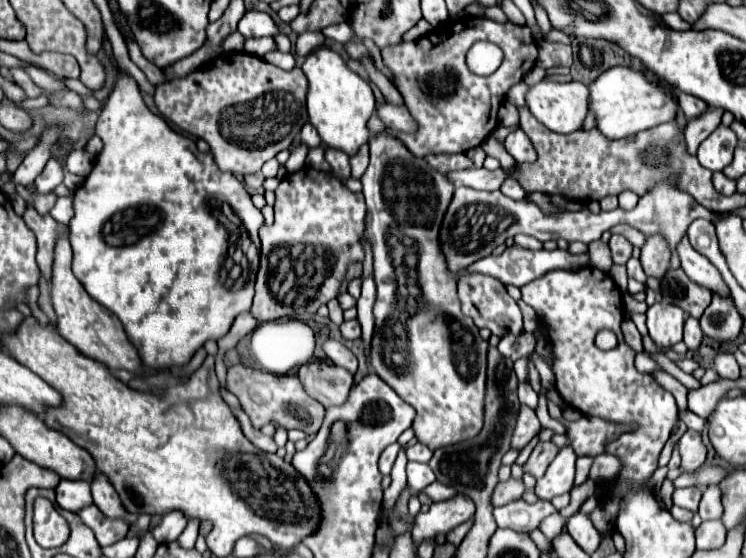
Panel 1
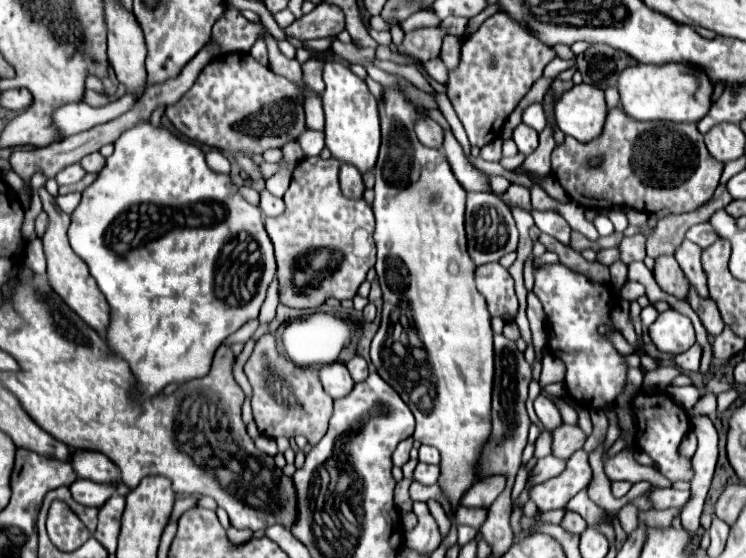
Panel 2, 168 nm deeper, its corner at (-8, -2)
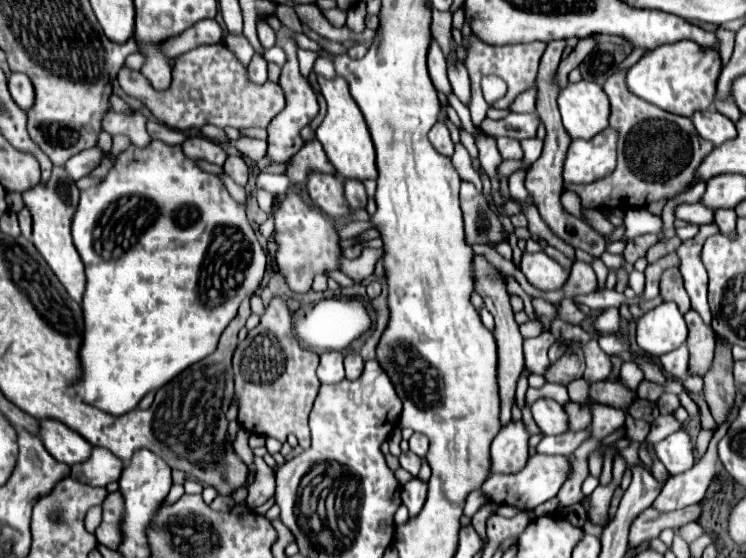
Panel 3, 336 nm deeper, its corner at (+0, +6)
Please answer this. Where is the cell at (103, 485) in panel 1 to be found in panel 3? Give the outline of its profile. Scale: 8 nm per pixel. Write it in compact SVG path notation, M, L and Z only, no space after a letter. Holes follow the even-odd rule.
M50 418L40 420L40 440L56 460L70 466L88 460L92 450L92 446L78 432Z

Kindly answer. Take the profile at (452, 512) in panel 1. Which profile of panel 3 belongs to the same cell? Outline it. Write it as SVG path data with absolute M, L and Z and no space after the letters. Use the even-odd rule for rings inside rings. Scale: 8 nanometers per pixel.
M510 420L492 440L492 472L512 474L526 466L530 432L522 420Z

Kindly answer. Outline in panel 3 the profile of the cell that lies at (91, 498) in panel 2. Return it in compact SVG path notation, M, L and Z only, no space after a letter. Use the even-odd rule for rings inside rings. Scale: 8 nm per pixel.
M92 448L92 454L86 462L72 466L72 478L92 486L106 486L120 478L122 468L122 460L112 456L112 452L104 448Z

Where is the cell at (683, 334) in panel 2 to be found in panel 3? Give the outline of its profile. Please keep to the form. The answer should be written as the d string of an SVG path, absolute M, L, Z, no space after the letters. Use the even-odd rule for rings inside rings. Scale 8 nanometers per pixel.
M664 302L636 322L636 342L640 350L652 358L668 354L686 342L688 328L684 316L674 302Z

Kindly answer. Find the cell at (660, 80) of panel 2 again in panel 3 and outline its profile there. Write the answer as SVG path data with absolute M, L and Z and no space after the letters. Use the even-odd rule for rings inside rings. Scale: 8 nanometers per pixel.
M680 40L650 50L628 70L628 88L642 100L680 116L692 116L698 110L708 110L714 104L716 82L722 70L718 48L704 48L692 40Z

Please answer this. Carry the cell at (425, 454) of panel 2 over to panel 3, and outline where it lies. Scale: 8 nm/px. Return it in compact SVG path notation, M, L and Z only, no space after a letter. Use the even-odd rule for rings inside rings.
M414 432L412 438L410 438L410 450L412 450L414 454L418 454L420 458L424 458L426 452L428 452L428 438L426 438L424 434Z

